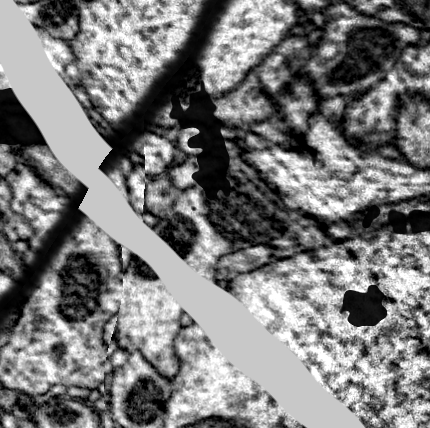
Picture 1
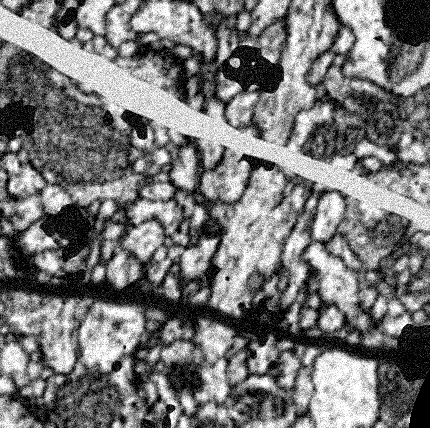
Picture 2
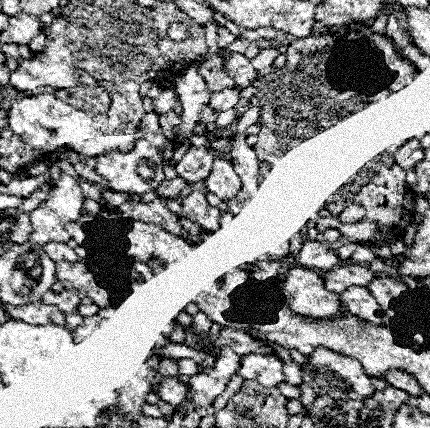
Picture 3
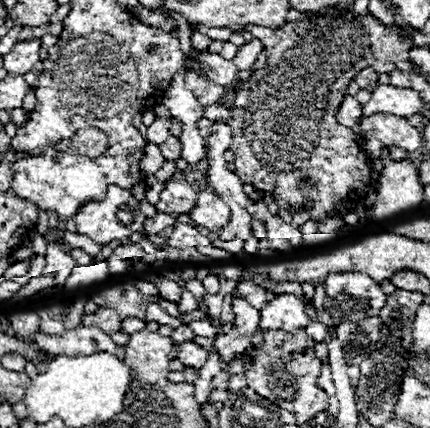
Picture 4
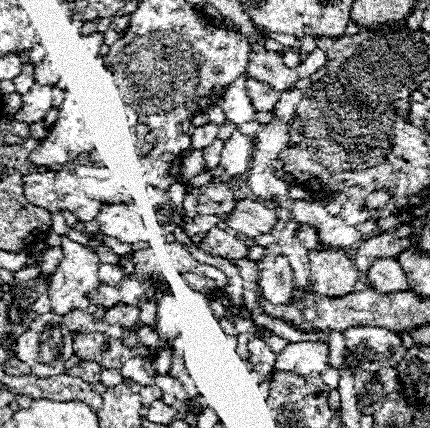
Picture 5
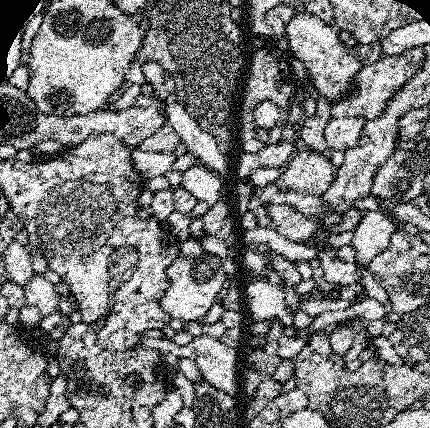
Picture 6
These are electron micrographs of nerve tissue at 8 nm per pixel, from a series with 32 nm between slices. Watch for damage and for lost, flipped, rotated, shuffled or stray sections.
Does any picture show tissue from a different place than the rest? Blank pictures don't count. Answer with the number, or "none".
1

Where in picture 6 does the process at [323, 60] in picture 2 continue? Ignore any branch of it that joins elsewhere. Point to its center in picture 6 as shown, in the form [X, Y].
[412, 124]

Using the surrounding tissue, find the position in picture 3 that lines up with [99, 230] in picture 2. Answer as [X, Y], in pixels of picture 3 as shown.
[229, 134]

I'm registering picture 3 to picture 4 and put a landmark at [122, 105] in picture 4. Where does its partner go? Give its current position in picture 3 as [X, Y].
[133, 73]

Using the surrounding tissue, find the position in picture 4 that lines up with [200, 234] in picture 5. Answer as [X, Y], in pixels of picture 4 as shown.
[165, 229]

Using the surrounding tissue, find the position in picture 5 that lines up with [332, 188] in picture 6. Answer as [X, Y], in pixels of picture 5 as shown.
[329, 297]

